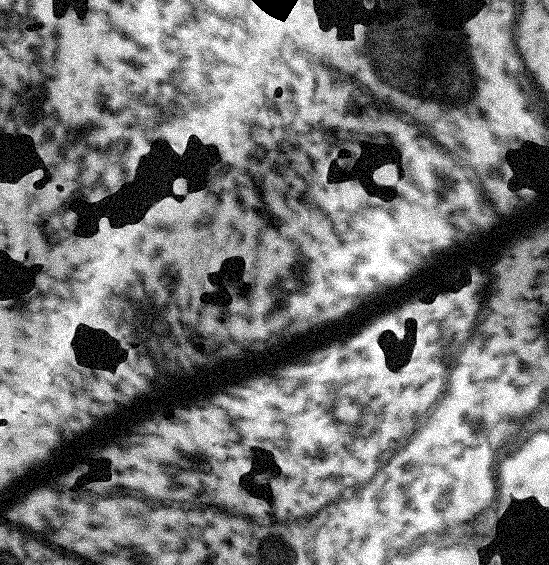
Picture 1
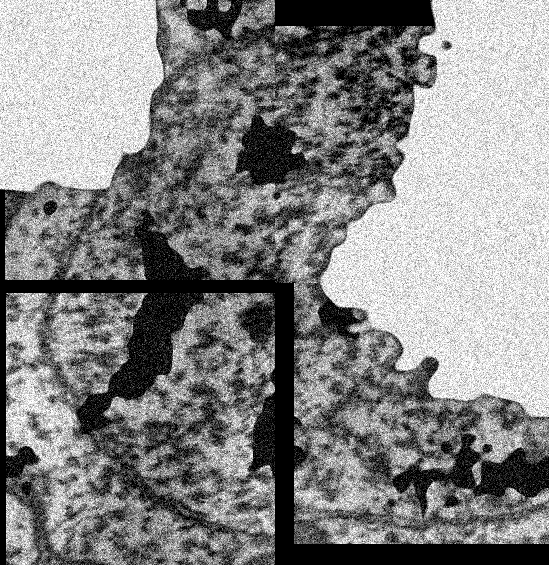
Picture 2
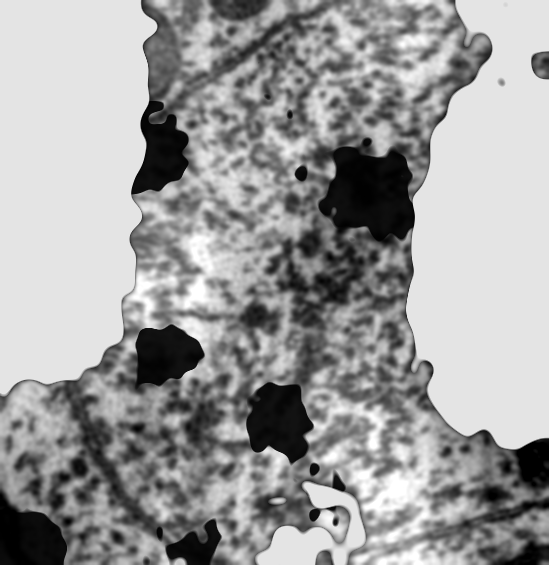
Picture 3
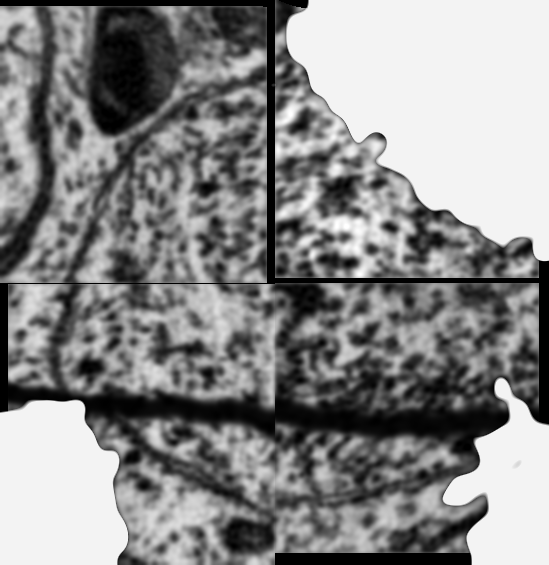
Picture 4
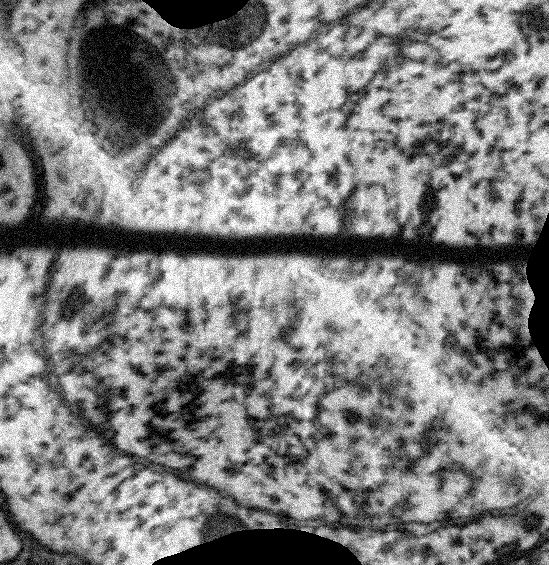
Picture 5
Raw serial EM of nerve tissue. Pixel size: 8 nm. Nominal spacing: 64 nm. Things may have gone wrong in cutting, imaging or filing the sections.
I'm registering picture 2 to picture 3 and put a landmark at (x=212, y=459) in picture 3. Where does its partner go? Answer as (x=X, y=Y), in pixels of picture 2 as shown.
(x=227, y=441)

